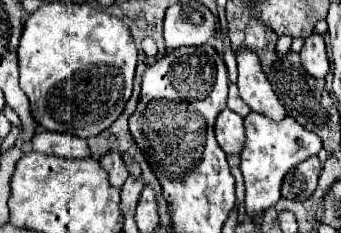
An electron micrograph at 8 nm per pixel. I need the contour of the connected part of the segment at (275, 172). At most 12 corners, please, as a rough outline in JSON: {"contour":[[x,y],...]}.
{"contour":[[291,116],[245,118],[247,216],[281,198],[283,176],[321,150]]}

